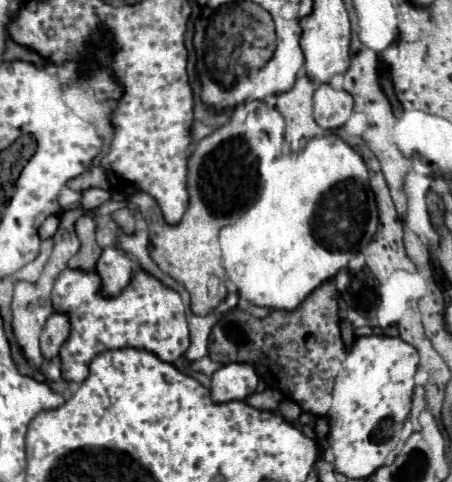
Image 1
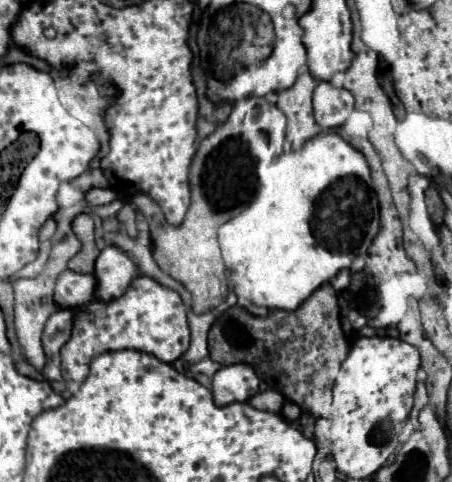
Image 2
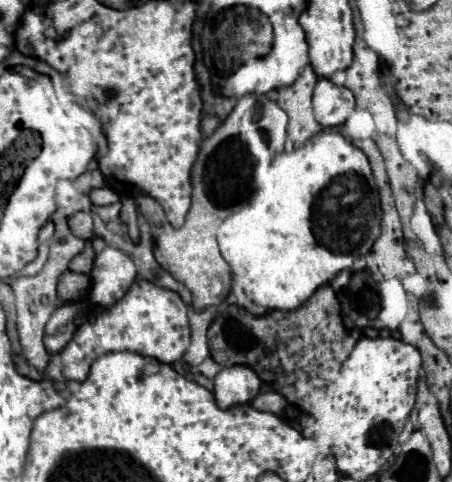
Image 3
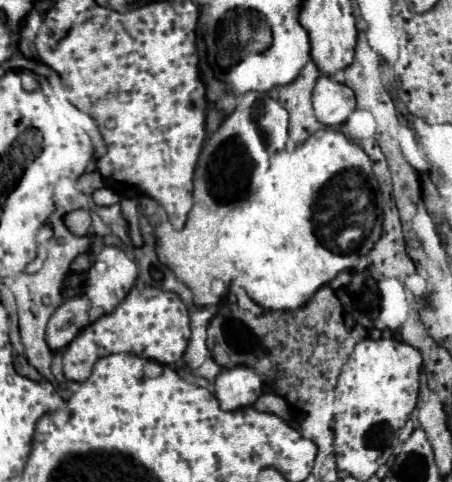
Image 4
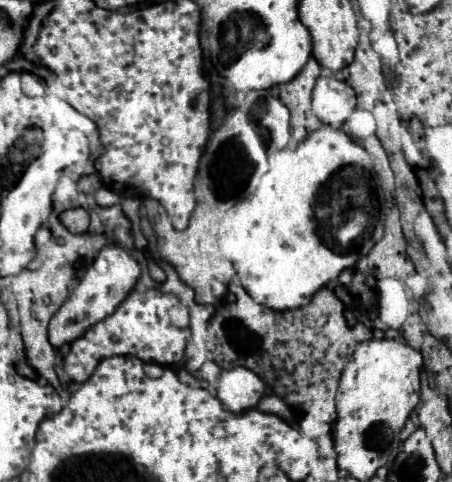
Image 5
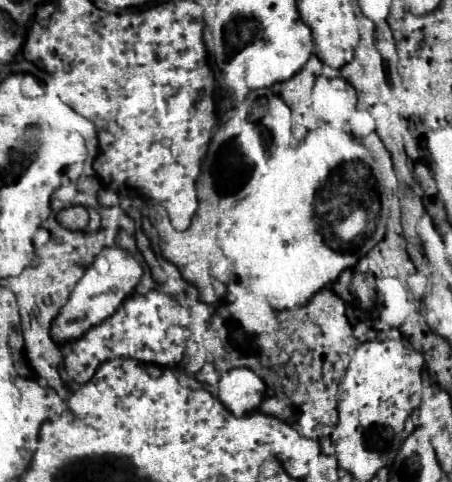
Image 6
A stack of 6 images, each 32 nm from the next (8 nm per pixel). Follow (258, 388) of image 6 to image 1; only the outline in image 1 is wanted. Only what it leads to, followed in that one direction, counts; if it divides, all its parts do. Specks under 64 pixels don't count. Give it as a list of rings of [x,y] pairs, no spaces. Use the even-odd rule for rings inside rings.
[[[228,364],[212,374],[212,400],[216,398],[216,404],[246,400],[256,392],[256,386],[258,376],[252,364]]]

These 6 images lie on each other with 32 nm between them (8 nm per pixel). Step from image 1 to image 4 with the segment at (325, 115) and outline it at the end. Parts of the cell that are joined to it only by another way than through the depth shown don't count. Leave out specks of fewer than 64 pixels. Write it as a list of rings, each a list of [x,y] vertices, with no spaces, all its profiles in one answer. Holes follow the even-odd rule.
[[[328,76],[318,78],[314,94],[312,94],[312,102],[314,102],[314,108],[318,110],[324,108],[328,112],[340,110],[340,108],[346,108],[348,112],[352,112],[356,106],[354,92],[346,84],[340,84]]]

